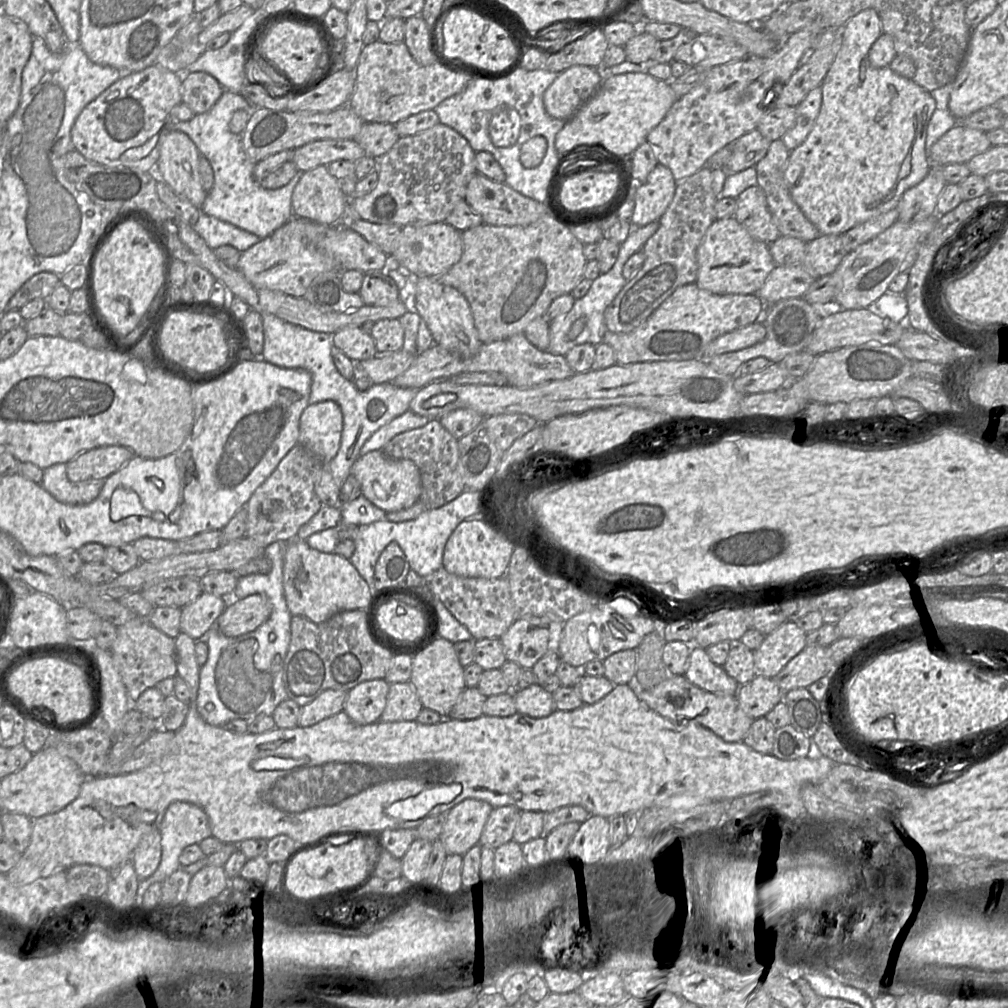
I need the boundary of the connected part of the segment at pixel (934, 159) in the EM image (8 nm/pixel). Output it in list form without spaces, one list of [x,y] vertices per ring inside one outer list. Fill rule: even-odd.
[[[957,123],[941,136],[929,150],[932,165],[967,163],[991,147],[986,132]]]

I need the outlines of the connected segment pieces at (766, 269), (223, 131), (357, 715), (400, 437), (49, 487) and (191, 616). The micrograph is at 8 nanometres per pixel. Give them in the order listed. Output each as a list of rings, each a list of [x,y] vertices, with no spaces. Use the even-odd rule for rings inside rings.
[[[734,216],[715,219],[697,249],[698,275],[695,283],[715,294],[757,294],[775,267],[769,245],[753,238]]]
[[[224,90],[210,110],[194,115],[189,121],[169,121],[168,130],[181,131],[188,135],[200,154],[211,164],[214,184],[207,193],[201,212],[263,239],[294,217],[292,193],[305,171],[298,170],[286,185],[277,189],[266,189],[255,180],[253,170],[256,163],[246,154],[242,145],[242,135],[234,134],[229,129],[230,120],[236,110],[253,113],[255,108],[262,107],[250,104],[240,93]]]
[[[385,679],[359,683],[347,692],[344,712],[358,725],[379,721],[386,707],[389,686]]]
[[[431,419],[423,427],[396,435],[384,446],[382,451],[395,459],[412,460],[419,468],[422,483],[419,499],[409,508],[386,513],[388,521],[413,520],[424,512],[439,508],[454,500],[464,491],[464,483],[458,472],[458,439],[441,425],[439,419]]]
[[[67,463],[43,469],[41,486],[57,501],[67,505],[86,505],[98,497],[106,479],[71,482],[66,469]]]
[[[202,593],[193,603],[183,607],[181,609],[180,632],[187,634],[195,641],[203,640],[226,608],[226,598]]]

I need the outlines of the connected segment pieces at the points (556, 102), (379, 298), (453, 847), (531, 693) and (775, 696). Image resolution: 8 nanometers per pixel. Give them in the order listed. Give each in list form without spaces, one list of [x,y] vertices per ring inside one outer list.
[[[586,65],[564,70],[544,92],[546,112],[553,118],[569,120],[593,96],[604,75],[600,67]]]
[[[380,270],[364,273],[359,290],[364,304],[370,306],[388,306],[399,299],[399,289],[393,278]]]
[[[468,798],[446,814],[442,832],[438,838],[444,845],[447,855],[463,856],[479,840],[493,807],[481,800]]]
[[[532,684],[524,690],[512,692],[518,713],[543,718],[556,710],[552,693],[547,692],[539,684]]]
[[[754,677],[745,685],[740,685],[736,699],[741,710],[753,720],[764,718],[778,703],[783,700],[783,692],[772,678]]]

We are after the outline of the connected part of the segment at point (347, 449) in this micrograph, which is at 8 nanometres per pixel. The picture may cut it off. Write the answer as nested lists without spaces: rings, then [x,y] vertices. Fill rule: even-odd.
[[[261,313],[262,316],[262,320],[263,320],[263,333],[264,333],[264,344],[263,344],[263,351],[261,354],[261,359],[276,365],[278,367],[281,368],[303,368],[305,370],[307,370],[310,374],[311,374],[311,392],[310,392],[310,396],[309,396],[309,404],[314,404],[314,403],[318,403],[318,402],[322,402],[325,400],[332,400],[335,401],[336,403],[339,404],[341,410],[342,410],[342,414],[343,414],[343,429],[342,429],[342,435],[341,435],[341,441],[340,441],[340,447],[339,450],[336,454],[336,456],[329,462],[329,463],[324,463],[326,465],[326,467],[328,468],[328,470],[330,471],[330,473],[333,476],[333,479],[336,483],[336,485],[338,487],[341,487],[344,482],[346,481],[346,479],[348,478],[348,476],[350,475],[350,470],[352,465],[354,464],[354,462],[360,457],[360,452],[361,449],[363,447],[363,445],[365,444],[365,442],[378,430],[380,429],[382,426],[388,424],[389,422],[391,422],[394,418],[396,418],[397,416],[400,416],[401,414],[405,413],[407,410],[409,410],[409,406],[411,401],[413,400],[413,398],[416,396],[417,391],[419,389],[414,389],[414,388],[402,388],[399,387],[397,385],[395,385],[393,382],[386,382],[386,383],[381,383],[381,384],[373,384],[370,388],[368,388],[365,391],[359,391],[354,383],[353,380],[348,380],[346,378],[344,378],[340,372],[338,371],[338,369],[336,368],[334,362],[333,362],[333,358],[332,358],[332,348],[333,348],[333,342],[332,342],[332,335],[327,334],[327,333],[322,333],[322,332],[315,332],[315,331],[311,331],[308,329],[305,329],[301,326],[298,325],[294,325],[291,324],[289,322],[286,322],[280,318],[278,318],[277,316],[270,314],[270,313]]]

